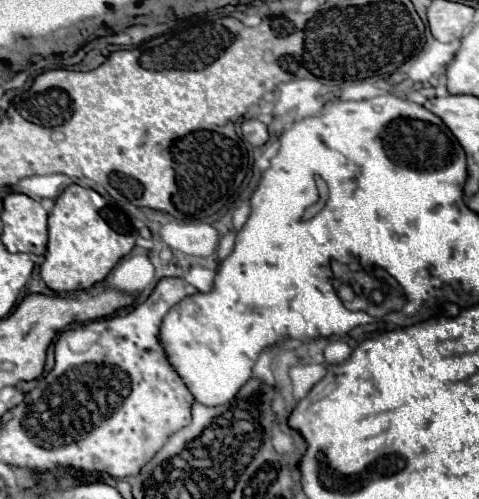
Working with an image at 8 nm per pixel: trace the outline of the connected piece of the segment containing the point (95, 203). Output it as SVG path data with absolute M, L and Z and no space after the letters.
M72 184L56 198L48 214L48 236L48 252L40 266L40 276L54 292L74 292L102 282L114 264L130 254L138 232L120 206L108 204L92 188Z

